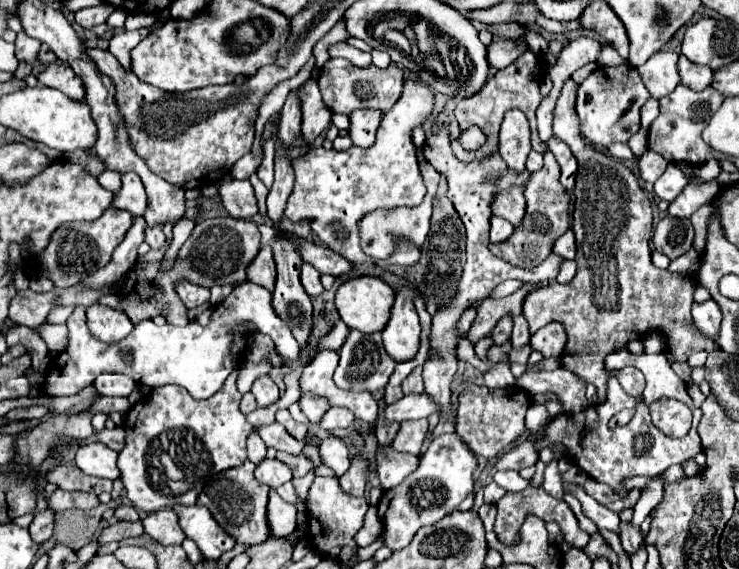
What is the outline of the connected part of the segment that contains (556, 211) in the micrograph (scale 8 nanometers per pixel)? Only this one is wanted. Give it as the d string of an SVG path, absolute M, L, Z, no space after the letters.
M546 152L544 154L544 168L540 172L534 172L530 182L526 184L524 194L526 194L528 208L526 208L526 218L524 218L522 226L500 246L490 244L490 250L498 258L506 260L512 266L520 266L520 268L534 268L548 258L554 242L570 228L570 214L568 214L570 196L558 178L560 178L560 166L558 166L554 154Z

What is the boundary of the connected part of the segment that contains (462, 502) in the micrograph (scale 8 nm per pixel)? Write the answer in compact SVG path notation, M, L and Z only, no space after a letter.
M456 434L434 438L428 446L428 454L422 456L418 470L400 486L384 492L378 502L378 514L386 528L384 544L392 550L402 550L422 526L430 526L456 510L470 510L474 504L474 468L476 456L462 438Z

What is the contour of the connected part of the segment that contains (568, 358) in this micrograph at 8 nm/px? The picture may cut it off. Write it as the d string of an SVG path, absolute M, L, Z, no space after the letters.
M566 80L562 94L558 98L558 106L554 112L554 136L564 140L572 154L578 160L578 176L576 176L576 186L574 186L574 234L576 234L576 262L578 262L578 272L568 284L558 284L558 282L548 282L548 286L542 286L542 290L534 290L530 298L526 298L524 306L524 318L528 320L530 334L535 333L538 328L542 328L548 322L560 322L566 330L568 342L562 352L562 368L574 372L576 376L592 382L598 388L601 404L606 399L606 378L616 376L626 393L642 399L642 392L645 387L645 378L638 369L629 366L629 369L608 372L604 370L604 356L610 354L610 350L624 346L630 340L642 338L648 330L658 328L666 334L668 338L668 352L674 356L676 362L686 362L690 354L706 350L712 352L718 348L712 340L704 338L698 334L694 324L688 324L692 320L690 308L694 302L694 290L696 284L688 278L688 275L671 273L660 268L654 268L650 262L650 232L652 232L652 210L650 210L650 200L646 192L640 188L636 176L620 162L612 160L610 156L594 150L590 144L584 144L584 138L580 134L580 122L576 114L576 82Z

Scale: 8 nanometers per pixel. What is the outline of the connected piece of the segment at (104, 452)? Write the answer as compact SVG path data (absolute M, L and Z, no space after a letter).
M102 442L84 444L76 452L76 464L82 472L98 478L108 478L108 480L120 478L116 458L118 454Z

